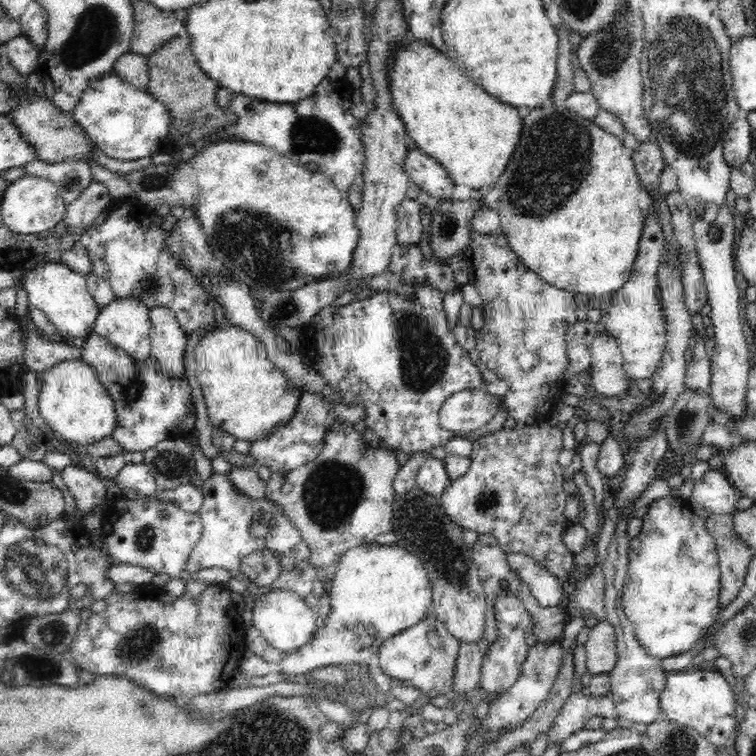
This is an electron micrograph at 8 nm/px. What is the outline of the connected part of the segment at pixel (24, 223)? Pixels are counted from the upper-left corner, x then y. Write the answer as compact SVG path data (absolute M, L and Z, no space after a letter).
M28 174L9 184L1 204L3 224L12 232L19 235L37 235L44 230L53 230L54 227L65 221L67 206L59 194L56 184L48 179L32 177Z

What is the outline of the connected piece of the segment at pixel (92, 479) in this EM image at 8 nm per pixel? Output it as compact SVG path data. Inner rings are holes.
M72 465L62 470L61 476L84 517L90 515L94 508L107 515L105 511L109 508L109 503L106 500L107 484L104 481L84 467Z

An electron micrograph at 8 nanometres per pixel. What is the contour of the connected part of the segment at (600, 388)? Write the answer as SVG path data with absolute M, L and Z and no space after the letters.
M603 331L603 334L596 335L592 340L590 353L591 380L595 392L606 398L619 398L629 394L629 376L624 372L617 340Z

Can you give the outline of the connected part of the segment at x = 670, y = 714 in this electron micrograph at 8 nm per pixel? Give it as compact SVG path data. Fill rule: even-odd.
M709 665L693 671L673 671L667 674L666 687L660 696L661 716L702 734L712 745L724 746L736 728L736 692L726 678Z

